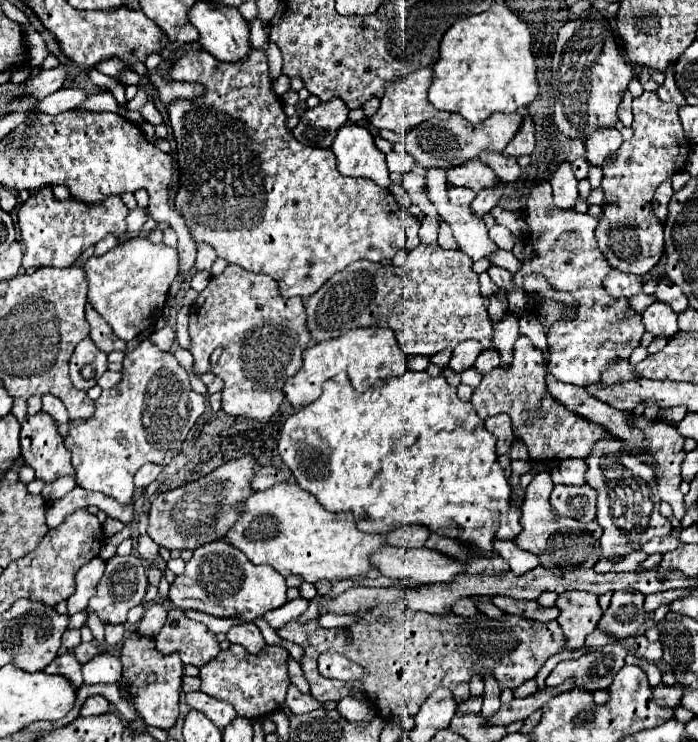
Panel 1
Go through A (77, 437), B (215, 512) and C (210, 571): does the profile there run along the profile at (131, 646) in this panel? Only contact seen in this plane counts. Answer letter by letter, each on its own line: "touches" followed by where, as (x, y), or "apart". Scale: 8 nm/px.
A: apart
B: apart
C: apart

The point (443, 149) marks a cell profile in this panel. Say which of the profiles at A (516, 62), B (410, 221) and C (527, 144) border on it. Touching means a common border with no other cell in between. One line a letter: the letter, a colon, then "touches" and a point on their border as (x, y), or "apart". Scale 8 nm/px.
A: touches (487, 117)
B: apart
C: touches (514, 134)

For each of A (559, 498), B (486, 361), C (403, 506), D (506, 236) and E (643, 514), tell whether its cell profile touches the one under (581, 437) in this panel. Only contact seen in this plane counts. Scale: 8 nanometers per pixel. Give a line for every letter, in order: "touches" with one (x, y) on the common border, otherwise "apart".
A: apart
B: touches (491, 369)
C: touches (476, 410)
D: apart
E: touches (595, 445)

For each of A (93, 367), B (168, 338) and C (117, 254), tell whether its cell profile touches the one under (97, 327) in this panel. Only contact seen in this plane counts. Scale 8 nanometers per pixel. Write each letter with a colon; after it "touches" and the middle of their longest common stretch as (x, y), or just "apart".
A: touches (96, 345)
B: apart
C: touches (107, 322)

